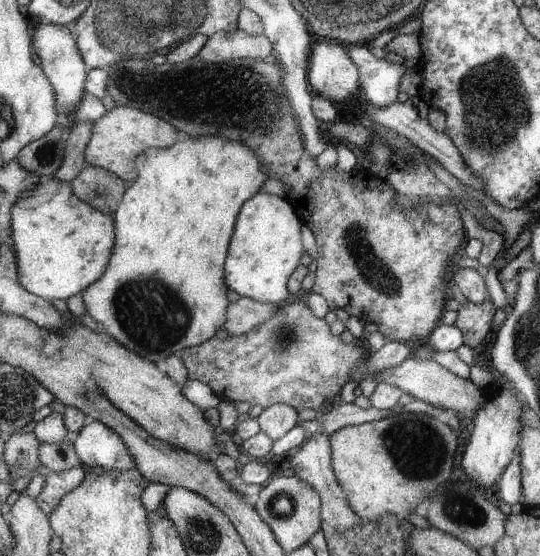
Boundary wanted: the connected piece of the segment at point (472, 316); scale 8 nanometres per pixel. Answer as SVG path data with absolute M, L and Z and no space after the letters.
M487 297L487 301L481 303L481 305L467 303L463 307L461 305L457 305L457 307L459 307L455 311L457 313L457 319L455 319L453 327L457 327L463 333L463 345L469 345L473 349L479 343L483 343L485 335L491 329L491 317L495 313L493 303Z

